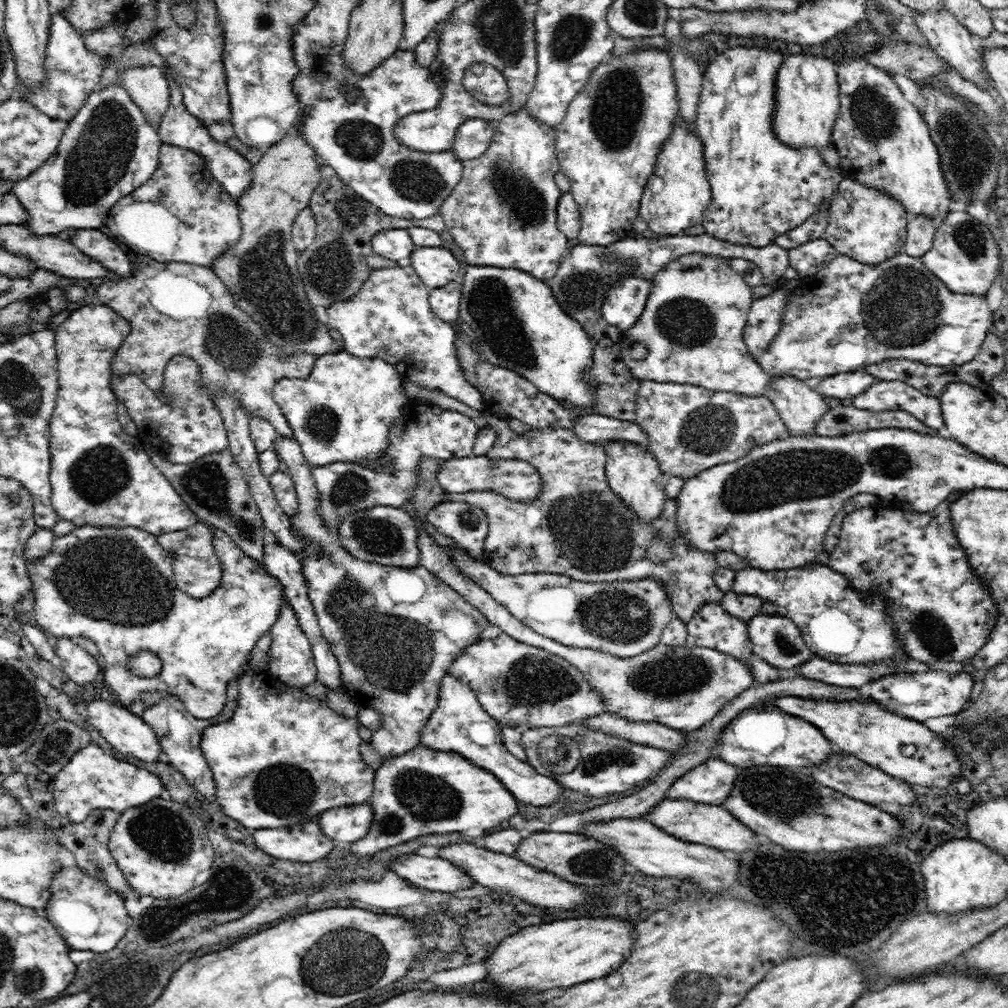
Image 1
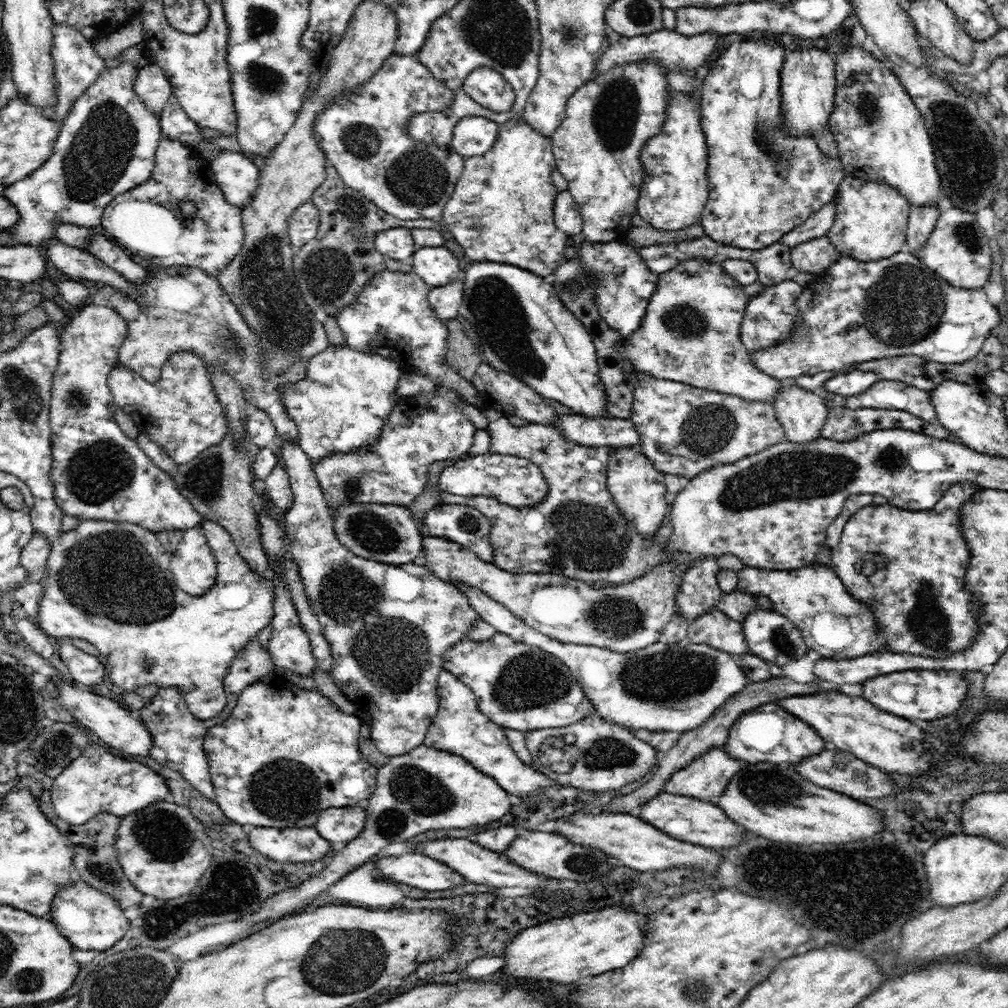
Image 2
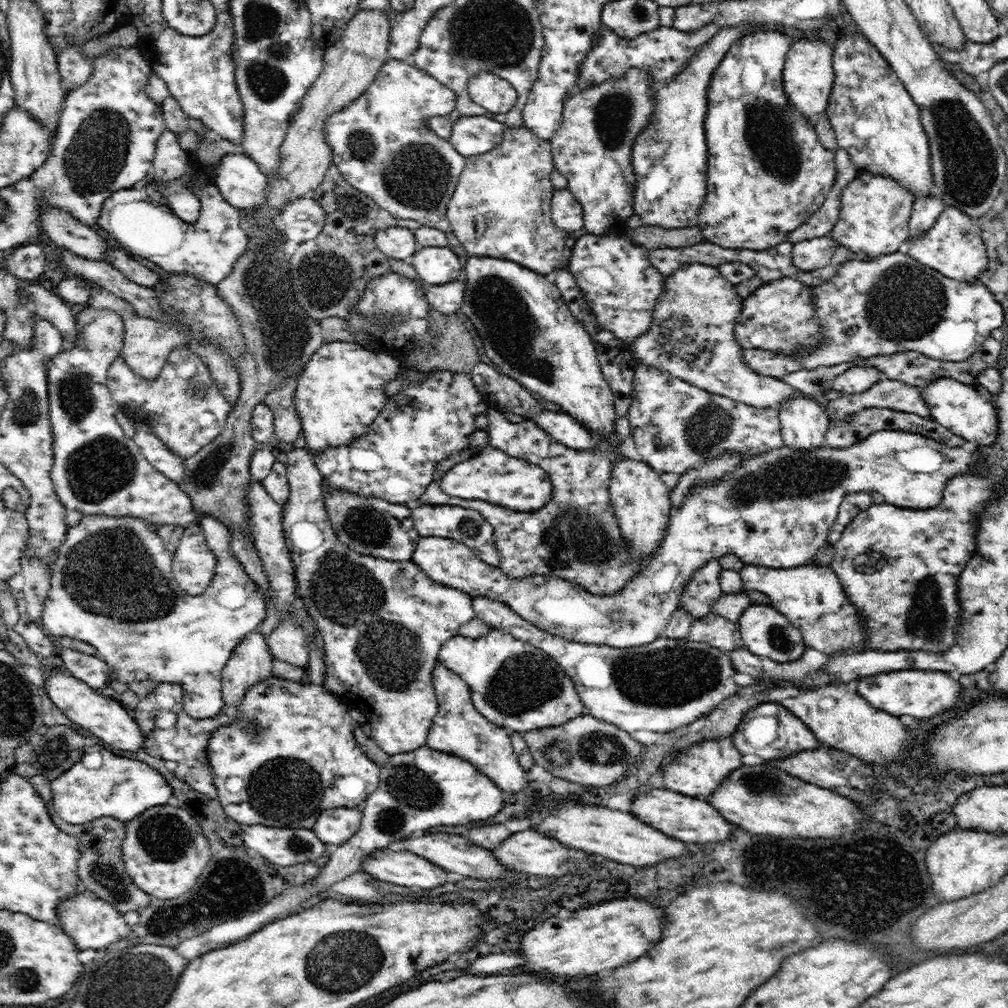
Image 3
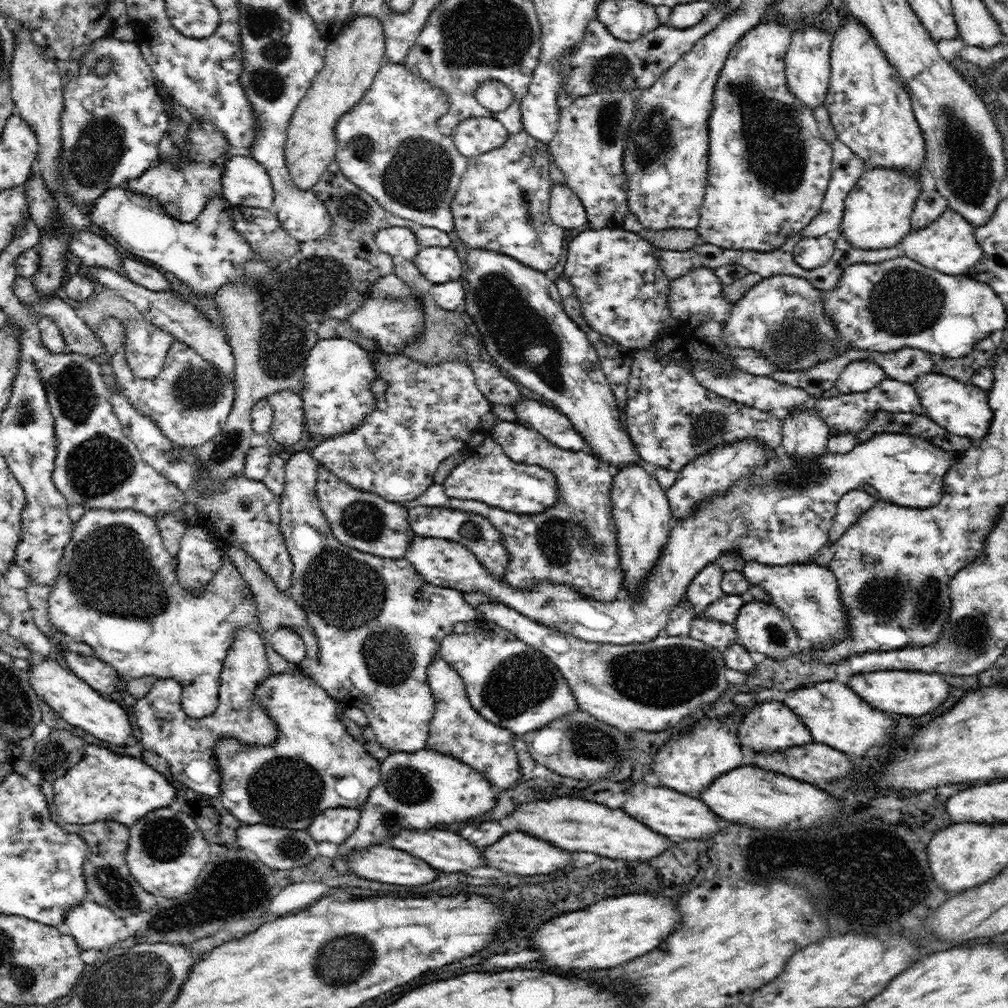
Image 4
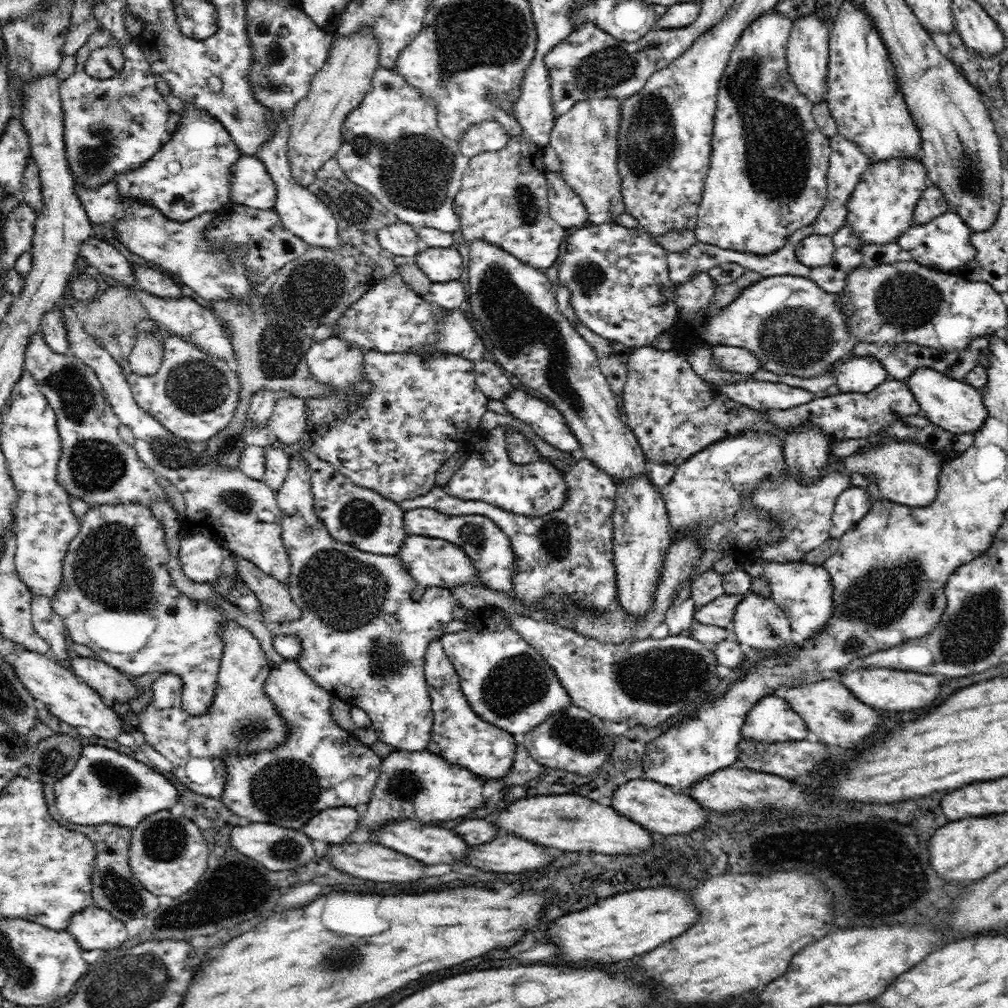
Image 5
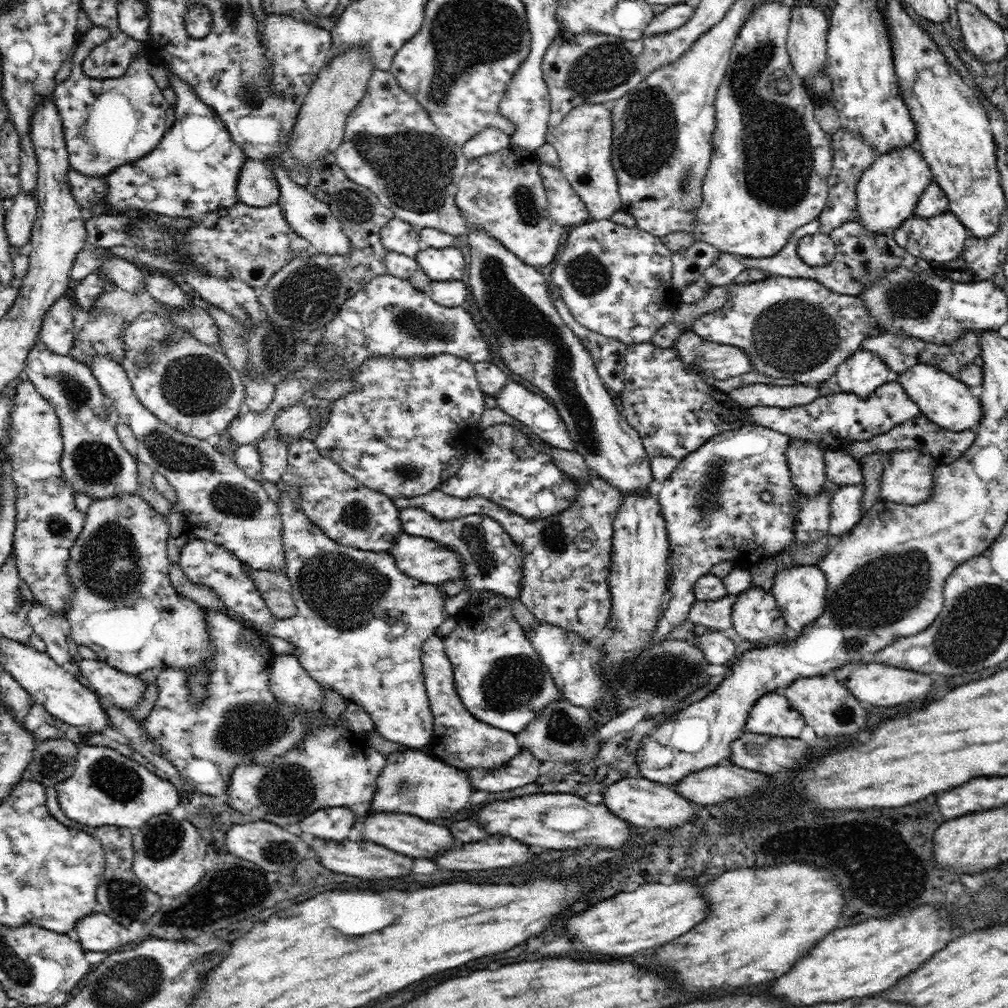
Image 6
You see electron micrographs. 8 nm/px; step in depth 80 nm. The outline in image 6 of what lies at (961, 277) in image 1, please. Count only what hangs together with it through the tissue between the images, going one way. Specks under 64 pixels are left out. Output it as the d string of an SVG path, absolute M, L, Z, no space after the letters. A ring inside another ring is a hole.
M948 210L932 218L918 218L914 214L894 230L893 237L898 245L906 249L906 252L912 254L914 258L921 257L931 263L940 263L952 262L964 252L964 242L969 237L969 233L958 217Z

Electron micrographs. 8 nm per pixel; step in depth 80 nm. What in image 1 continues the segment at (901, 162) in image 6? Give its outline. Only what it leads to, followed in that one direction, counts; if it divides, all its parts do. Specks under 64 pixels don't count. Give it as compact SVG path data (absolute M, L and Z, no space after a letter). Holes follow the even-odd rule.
M842 179L838 186L825 205L825 208L828 208L828 222L823 238L834 246L839 254L868 265L880 264L904 252L908 212L902 204L890 198L889 194L864 186L854 179Z

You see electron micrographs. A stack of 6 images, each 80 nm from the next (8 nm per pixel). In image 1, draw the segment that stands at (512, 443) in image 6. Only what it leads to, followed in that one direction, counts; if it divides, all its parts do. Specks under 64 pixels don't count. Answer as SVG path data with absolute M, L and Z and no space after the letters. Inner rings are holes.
M470 455L470 458L456 458L446 460L442 464L442 470L438 472L438 482L446 492L469 493L470 491L494 491L503 494L510 501L522 501L529 503L539 494L541 478L538 470L534 469L526 460L506 458L506 460L492 460L487 455Z

